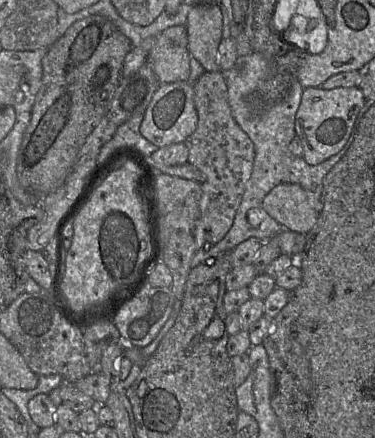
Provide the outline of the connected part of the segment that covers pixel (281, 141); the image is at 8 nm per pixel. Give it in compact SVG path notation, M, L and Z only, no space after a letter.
M273 49L271 53L272 57L269 61L258 52L243 57L238 56L236 64L232 68L222 71L227 85L228 103L232 116L252 140L255 157L251 177L246 184L230 230L221 241L203 249L203 252L208 253L209 257L216 257L224 252L232 252L237 245L251 237L265 242L283 230L283 226L272 218L263 207L265 196L281 183L301 185L307 193L311 206L320 212L324 177L350 147L349 138L346 145L337 154L316 165L308 164L304 157L297 157L291 152L290 143L296 136L295 118L304 87L297 78L294 78L284 98L277 100L286 81L286 74L289 74L289 68L295 62L291 59L291 52L289 51Z

